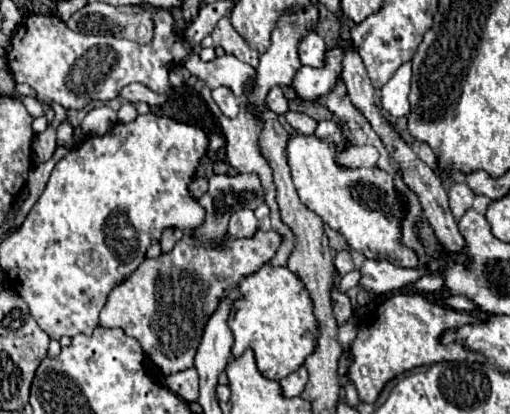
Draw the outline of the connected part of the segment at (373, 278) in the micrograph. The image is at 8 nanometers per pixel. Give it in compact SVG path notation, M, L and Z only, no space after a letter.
M366 261L362 267L360 287L372 293L392 293L402 291L416 283L420 277L428 275L428 267L398 267L390 261Z

